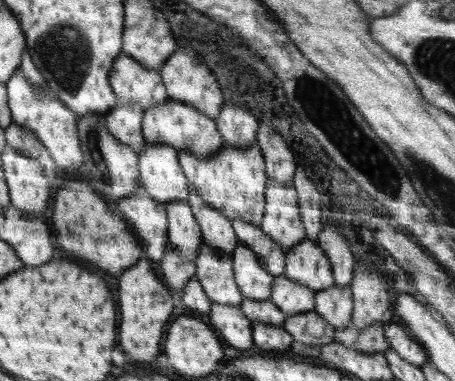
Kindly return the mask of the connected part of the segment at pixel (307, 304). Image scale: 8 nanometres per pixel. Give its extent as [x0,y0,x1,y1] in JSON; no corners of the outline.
[270,274,315,317]

